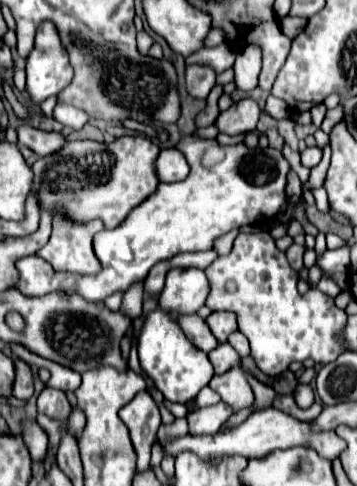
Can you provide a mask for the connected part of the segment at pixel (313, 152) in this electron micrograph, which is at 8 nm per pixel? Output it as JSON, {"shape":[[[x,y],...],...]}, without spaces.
{"shape":[[[307,147],[302,152],[302,164],[308,168],[314,168],[320,162],[322,156],[322,149],[319,147]]]}

